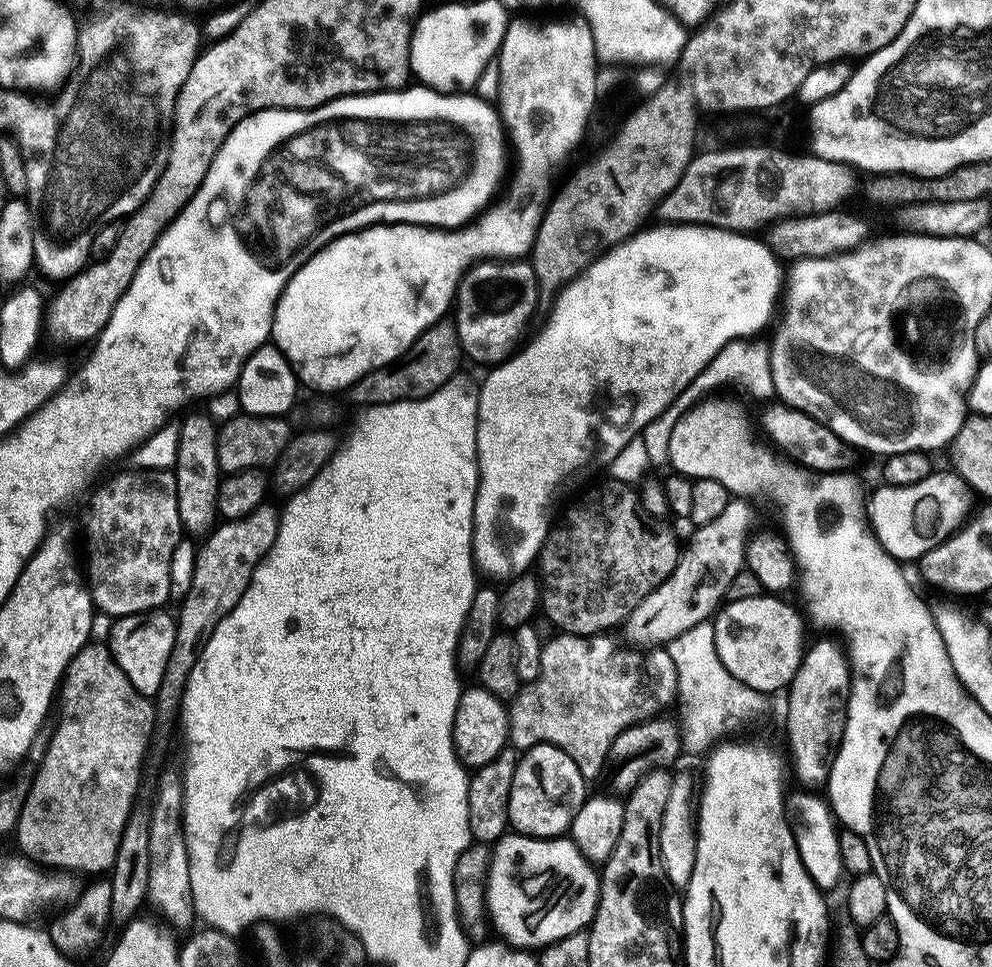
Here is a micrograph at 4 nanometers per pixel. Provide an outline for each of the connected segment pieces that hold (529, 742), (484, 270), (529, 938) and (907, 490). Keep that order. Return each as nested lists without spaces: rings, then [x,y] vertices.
[[[554,634],[556,636],[547,637],[544,640],[544,649],[542,650],[542,670],[538,674],[538,678],[534,681],[525,683],[521,687],[520,693],[510,701],[508,708],[508,739],[511,747],[517,750],[527,750],[533,748],[536,744],[549,744],[550,746],[558,746],[566,754],[570,754],[570,759],[574,762],[574,766],[578,766],[578,770],[582,774],[582,778],[586,782],[592,782],[592,779],[600,772],[600,756],[608,756],[612,750],[614,738],[618,738],[618,734],[622,734],[622,730],[626,730],[631,724],[639,724],[641,720],[649,719],[657,711],[659,704],[664,704],[668,699],[677,695],[677,679],[674,662],[665,647],[652,646],[647,649],[648,652],[643,656],[635,647],[619,648],[611,635],[601,634],[594,636],[572,636],[565,634]]]
[[[493,258],[472,265],[460,278],[454,301],[454,327],[461,353],[480,364],[495,365],[509,355],[524,323],[538,305],[536,275],[524,258]]]
[[[505,834],[496,841],[492,848],[492,861],[488,871],[488,919],[501,941],[507,942],[513,948],[525,950],[540,950],[545,946],[558,942],[575,932],[585,931],[591,925],[596,913],[596,903],[600,897],[600,872],[593,861],[588,860],[578,850],[578,846],[570,838],[541,838],[539,836],[521,836],[519,834]]]
[[[932,470],[928,477],[913,485],[880,486],[872,496],[872,505],[866,512],[872,515],[870,528],[874,537],[897,562],[919,561],[941,540],[947,540],[965,521],[970,489],[955,471]]]

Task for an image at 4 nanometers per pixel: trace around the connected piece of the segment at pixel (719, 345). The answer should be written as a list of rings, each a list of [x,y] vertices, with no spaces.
[[[661,225],[660,228],[650,228],[637,231],[635,234],[628,237],[620,244],[615,244],[613,248],[608,249],[604,255],[599,256],[588,269],[584,272],[578,273],[569,284],[557,293],[555,298],[551,301],[552,313],[548,316],[548,321],[540,328],[540,333],[525,346],[521,352],[513,351],[503,362],[497,363],[491,369],[492,372],[484,380],[484,385],[478,388],[478,418],[476,419],[476,465],[480,467],[480,481],[478,482],[478,490],[476,491],[476,501],[474,502],[474,518],[472,519],[472,557],[476,559],[477,569],[481,573],[484,572],[488,576],[504,576],[503,578],[511,578],[518,576],[529,571],[528,568],[537,563],[540,555],[540,548],[544,545],[545,540],[548,538],[548,532],[553,526],[554,516],[551,516],[548,511],[552,508],[552,503],[556,500],[556,495],[560,492],[560,487],[571,478],[575,472],[583,470],[587,464],[604,464],[604,466],[611,465],[612,459],[618,454],[618,450],[622,450],[622,446],[626,446],[626,442],[637,439],[641,435],[640,432],[647,426],[651,420],[659,418],[660,414],[666,409],[671,409],[675,405],[676,397],[680,395],[681,390],[697,376],[699,372],[705,371],[711,365],[713,358],[718,354],[718,350],[722,350],[733,342],[743,341],[745,338],[752,338],[755,332],[760,332],[772,320],[772,315],[777,315],[778,301],[782,296],[782,267],[781,261],[776,257],[771,248],[769,248],[761,239],[760,241],[755,235],[745,234],[743,232],[726,232],[720,228],[707,228],[704,225]]]

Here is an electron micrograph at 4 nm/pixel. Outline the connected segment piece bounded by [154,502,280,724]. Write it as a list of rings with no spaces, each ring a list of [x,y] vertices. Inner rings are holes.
[[[266,502],[244,518],[223,521],[216,530],[214,528],[206,536],[209,537],[205,544],[199,545],[192,588],[188,591],[188,595],[183,597],[180,614],[178,612],[176,616],[174,649],[171,651],[170,661],[167,662],[162,685],[154,697],[156,718],[159,723],[164,724],[168,716],[172,715],[177,693],[182,691],[181,681],[187,680],[185,672],[192,671],[193,666],[196,665],[203,641],[207,639],[214,625],[241,600],[253,570],[274,544],[280,525],[280,512],[278,508],[275,509],[270,505],[271,503]]]

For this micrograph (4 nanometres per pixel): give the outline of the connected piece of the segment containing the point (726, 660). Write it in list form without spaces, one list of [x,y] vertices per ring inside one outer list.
[[[761,594],[754,598],[729,600],[715,613],[716,625],[713,623],[710,628],[712,642],[722,666],[734,679],[763,694],[787,689],[806,647],[806,620],[797,608],[779,595]]]

